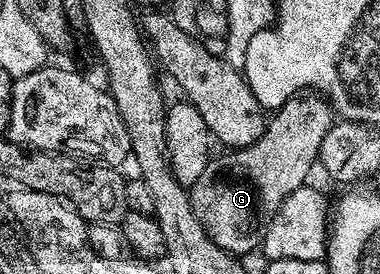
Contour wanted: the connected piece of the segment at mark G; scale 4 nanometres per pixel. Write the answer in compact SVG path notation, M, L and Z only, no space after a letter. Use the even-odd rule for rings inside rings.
M318 94L293 95L280 108L274 109L272 116L266 121L266 128L259 140L244 148L224 151L220 160L219 157L210 160L205 166L205 174L201 174L201 178L197 178L197 182L189 188L193 214L197 214L203 223L207 236L232 254L244 254L260 247L261 233L267 221L275 215L285 198L293 194L293 190L308 183L307 175L311 167L316 167L321 142L325 142L325 134L329 134L333 123L331 105Z

